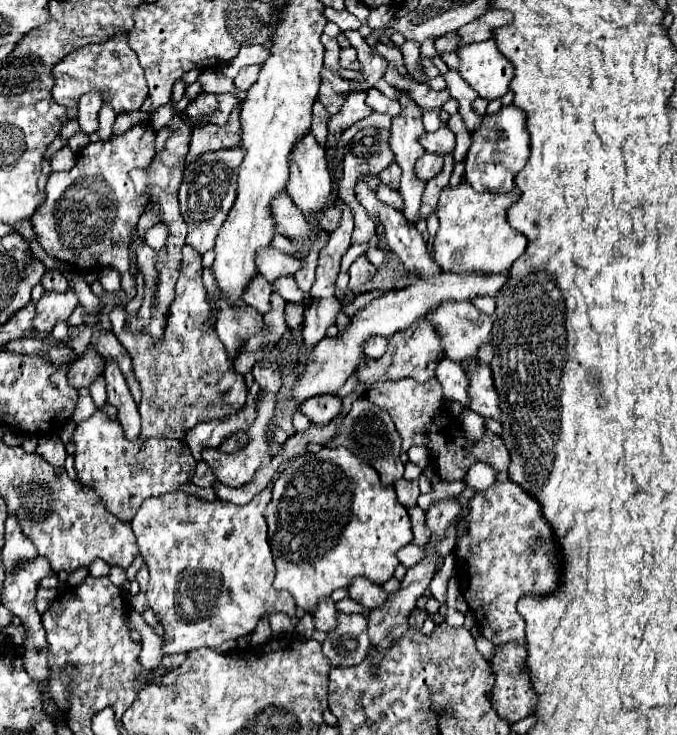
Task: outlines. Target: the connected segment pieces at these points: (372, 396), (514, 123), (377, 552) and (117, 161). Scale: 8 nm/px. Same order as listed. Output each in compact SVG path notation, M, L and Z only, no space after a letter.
M403 378L399 382L379 382L367 394L367 400L379 408L385 408L391 414L391 418L403 438L405 452L411 446L425 446L429 450L431 464L435 466L441 480L447 480L447 482L463 480L469 466L475 462L485 462L495 472L505 472L509 466L509 452L497 434L487 430L485 438L477 444L473 444L473 442L469 442L469 438L465 438L459 418L455 418L449 412L449 408L443 404L443 392L441 392L437 378L431 378L425 384L417 384L411 378Z
M513 104L503 106L499 112L485 116L481 126L471 134L471 138L473 138L473 144L465 158L465 180L469 182L469 186L473 186L473 190L477 190L477 192L485 192L485 190L501 192L501 194L511 192L515 176L521 172L521 168L525 166L525 162L529 158L529 132L525 130L525 112Z
M323 448L317 454L305 452L293 458L285 472L273 482L273 498L265 508L265 522L269 526L269 546L277 566L273 586L287 590L305 612L313 612L319 598L331 596L337 588L347 588L357 576L373 584L387 582L399 564L399 548L413 540L409 514L397 500L395 488L383 486L375 468L347 448Z
M135 124L123 134L113 134L107 142L93 142L83 148L69 172L49 176L47 200L31 218L39 244L49 256L71 264L75 270L117 270L127 298L137 294L137 282L129 266L129 240L147 206L147 198L135 192L129 170L149 166L155 154L155 134L151 124Z

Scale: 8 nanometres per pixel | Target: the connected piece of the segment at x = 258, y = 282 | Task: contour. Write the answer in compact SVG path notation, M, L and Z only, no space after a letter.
M259 274L259 278L253 278L253 282L249 284L249 290L245 290L245 304L265 314L271 306L269 296L271 296L271 284Z

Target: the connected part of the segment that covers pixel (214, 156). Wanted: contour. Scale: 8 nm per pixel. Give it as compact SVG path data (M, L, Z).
M241 146L223 148L215 152L211 150L201 154L193 164L185 168L183 184L179 190L179 202L189 228L187 244L199 254L213 250L217 230L221 230L221 222L225 222L233 206L233 198L237 196L237 166L241 164L241 158L245 158L245 150L241 150Z

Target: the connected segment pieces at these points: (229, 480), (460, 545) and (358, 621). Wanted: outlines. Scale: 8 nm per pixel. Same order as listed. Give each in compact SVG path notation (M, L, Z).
M263 392L263 400L259 402L259 410L257 410L257 420L255 420L253 428L249 430L251 440L249 440L249 444L245 448L241 448L241 450L237 450L233 454L223 454L221 450L211 447L205 448L201 452L201 460L205 460L209 464L209 468L213 470L217 482L221 482L225 486L231 486L231 488L239 488L239 486L253 480L253 474L257 472L259 466L269 464L273 454L271 454L271 448L269 448L269 442L267 442L269 440L269 428L267 426L269 426L271 418L273 418L273 412L275 412L275 394L273 392Z
M505 480L495 482L491 488L477 492L469 500L469 514L463 518L467 530L455 542L455 578L459 580L461 594L475 616L481 634L493 644L519 642L525 644L525 622L517 614L515 604L523 594L551 594L561 578L561 550L555 542L551 526L541 516L541 506L517 484Z
M337 614L337 630L323 642L323 654L331 666L357 666L369 652L367 618L363 614Z

